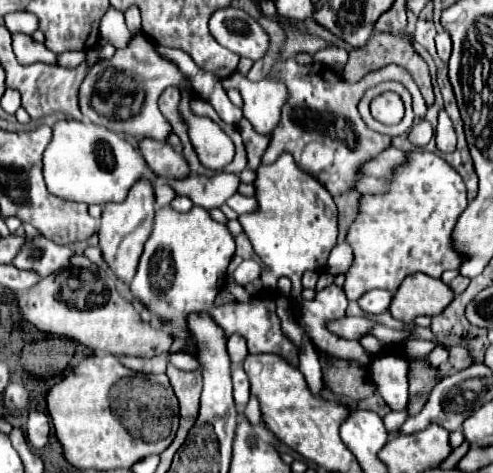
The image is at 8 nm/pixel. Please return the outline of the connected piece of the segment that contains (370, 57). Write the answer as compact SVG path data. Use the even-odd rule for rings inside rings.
M374 33L374 35L370 37L370 41L368 41L368 45L366 45L366 47L362 47L362 49L352 49L352 51L350 51L350 57L348 57L348 63L346 63L346 67L344 67L342 77L344 77L346 81L356 83L356 81L360 81L360 79L362 79L368 71L372 71L372 69L378 69L378 67L388 65L388 63L396 63L396 65L406 67L406 69L412 73L414 81L418 83L418 87L420 87L420 91L422 91L422 95L424 95L424 99L426 99L426 105L432 105L432 103L434 103L434 93L432 93L432 79L430 79L430 71L428 71L426 61L424 61L424 59L416 53L416 49L414 49L412 41L414 41L414 37L412 37L412 35Z

